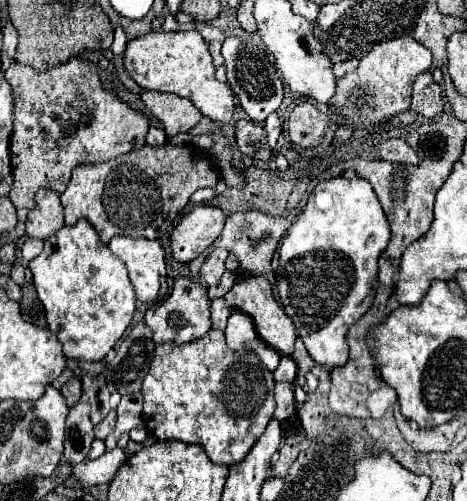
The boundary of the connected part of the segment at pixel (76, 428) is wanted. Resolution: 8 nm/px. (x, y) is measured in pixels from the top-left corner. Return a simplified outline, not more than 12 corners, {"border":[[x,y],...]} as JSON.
{"border":[[89,404],[67,416],[65,462],[79,464],[93,442]]}

